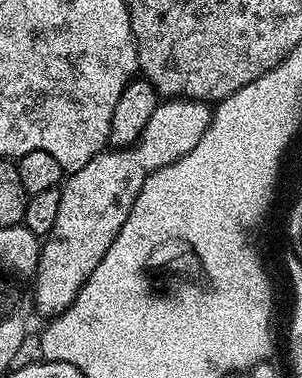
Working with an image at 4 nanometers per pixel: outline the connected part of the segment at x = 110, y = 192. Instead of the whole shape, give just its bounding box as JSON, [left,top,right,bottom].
[32,98,213,316]

